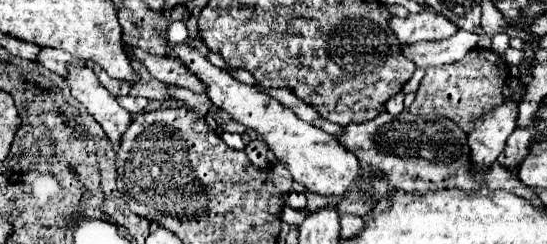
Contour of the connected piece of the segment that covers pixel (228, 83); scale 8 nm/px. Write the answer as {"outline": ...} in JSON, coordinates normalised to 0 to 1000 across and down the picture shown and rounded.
{"outline":[[[325,176],[307,225],[329,242],[355,307],[373,332],[373,348],[380,348],[377,389],[399,447],[413,455],[428,496],[442,504],[446,520],[461,520],[472,553],[479,553],[490,611],[501,619],[501,635],[527,693],[534,734],[552,750],[563,783],[581,799],[622,807],[640,775],[644,750],[654,742],[654,652],[636,611],[625,611],[625,586],[618,586],[611,553],[600,553],[596,537],[545,488],[534,447],[519,439],[508,406],[494,398],[472,357],[457,357],[431,332],[417,291],[391,275],[377,250],[373,225],[336,176]]]}

